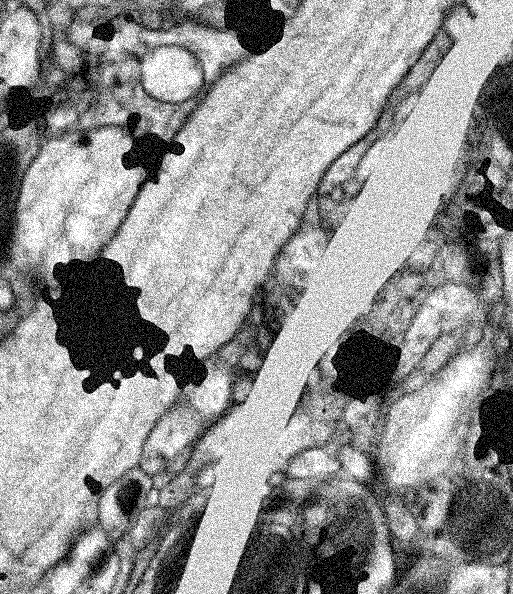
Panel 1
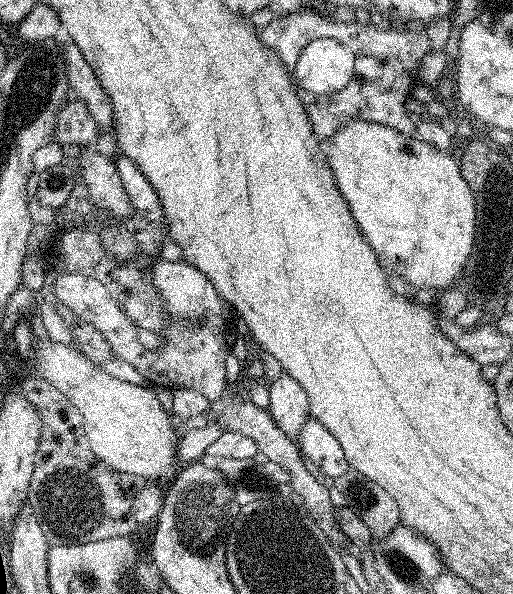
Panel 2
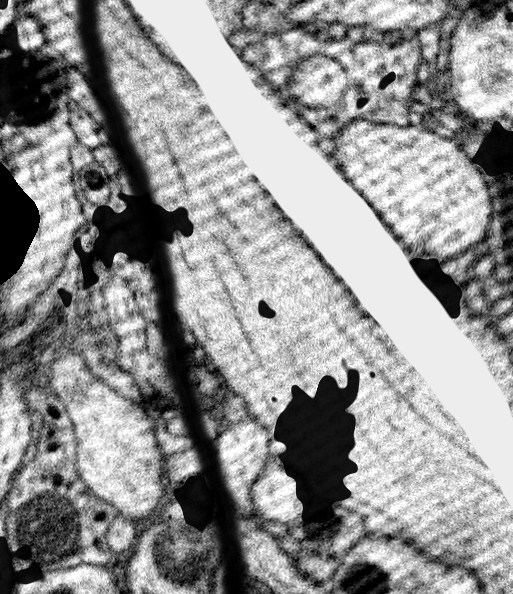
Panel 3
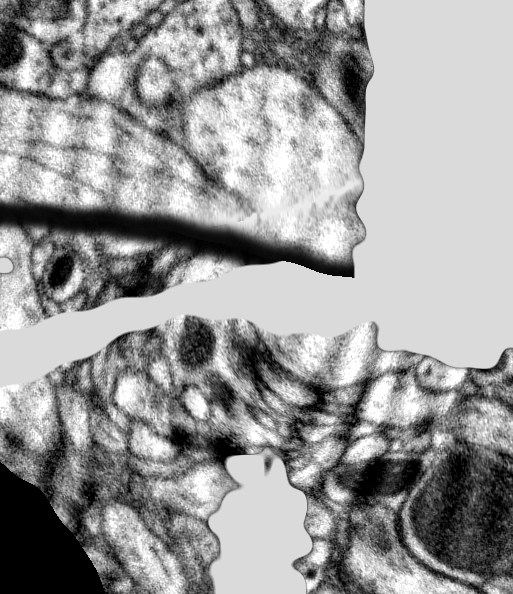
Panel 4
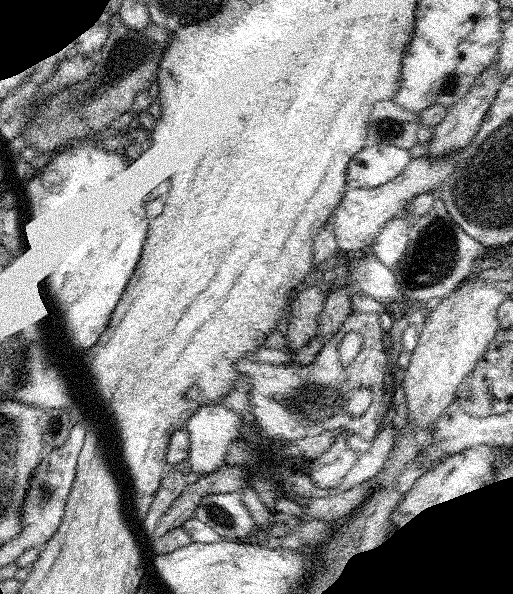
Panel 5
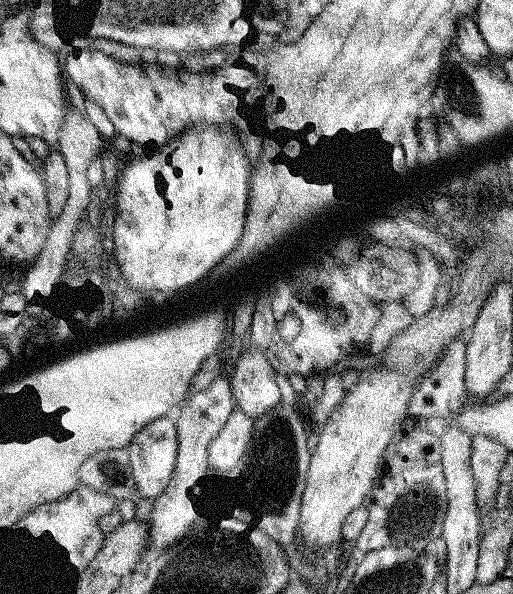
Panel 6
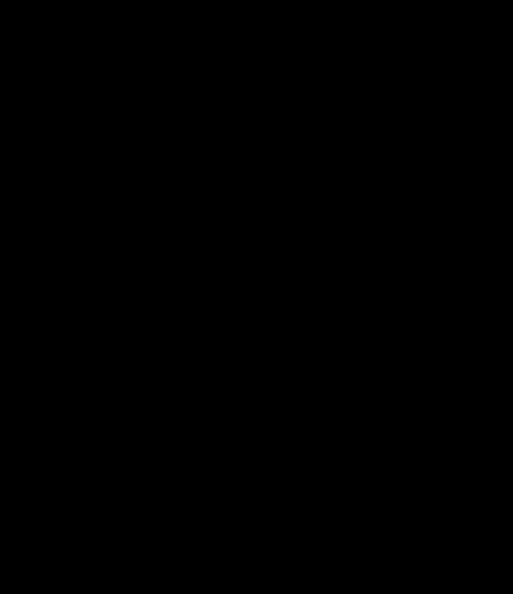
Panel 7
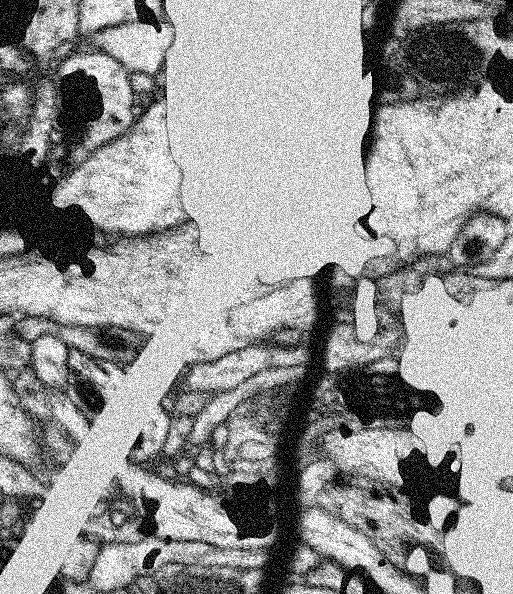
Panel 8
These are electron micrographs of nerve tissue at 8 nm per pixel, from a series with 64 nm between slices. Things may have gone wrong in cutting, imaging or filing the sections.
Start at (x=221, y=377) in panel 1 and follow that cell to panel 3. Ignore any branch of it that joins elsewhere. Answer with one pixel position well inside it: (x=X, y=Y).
(x=239, y=448)

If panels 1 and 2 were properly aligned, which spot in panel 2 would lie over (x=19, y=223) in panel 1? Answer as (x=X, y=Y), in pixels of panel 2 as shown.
(x=470, y=247)

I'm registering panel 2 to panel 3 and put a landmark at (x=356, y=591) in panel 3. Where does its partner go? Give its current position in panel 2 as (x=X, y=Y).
(x=395, y=571)

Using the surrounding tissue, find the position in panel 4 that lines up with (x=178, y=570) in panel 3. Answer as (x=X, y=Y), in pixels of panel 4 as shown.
(x=382, y=548)

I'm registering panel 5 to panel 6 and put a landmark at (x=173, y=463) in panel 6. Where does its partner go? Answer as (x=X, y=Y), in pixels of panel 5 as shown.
(x=391, y=177)

